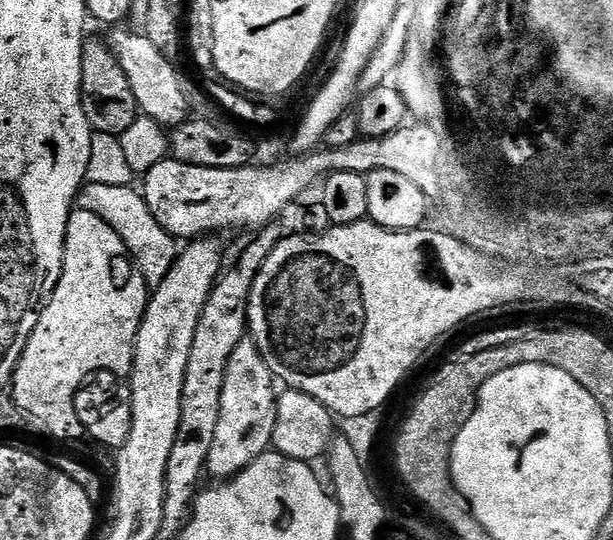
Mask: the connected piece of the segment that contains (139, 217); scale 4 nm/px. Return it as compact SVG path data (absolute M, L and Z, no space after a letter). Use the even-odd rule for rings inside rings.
M87 182L78 193L77 208L91 211L100 216L118 235L126 247L127 254L141 271L149 290L160 287L160 283L173 269L180 247L177 238L164 231L151 209L145 196L133 186L100 185ZM178 245L178 246L177 246Z

